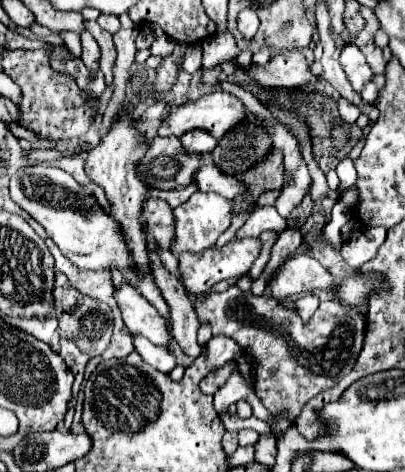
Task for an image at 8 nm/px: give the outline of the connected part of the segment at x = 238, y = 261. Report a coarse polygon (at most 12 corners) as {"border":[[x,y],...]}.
{"border":[[259,238],[233,240],[205,256],[177,256],[187,296],[243,276]]}

